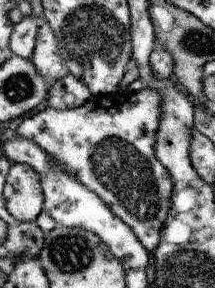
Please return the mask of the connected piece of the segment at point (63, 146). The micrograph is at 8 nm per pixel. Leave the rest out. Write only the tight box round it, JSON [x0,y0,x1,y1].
[17,87,175,252]

